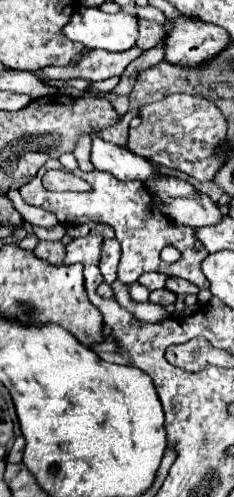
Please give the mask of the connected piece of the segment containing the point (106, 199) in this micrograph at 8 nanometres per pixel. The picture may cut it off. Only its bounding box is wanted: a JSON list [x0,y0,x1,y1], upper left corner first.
[20,160,208,288]

